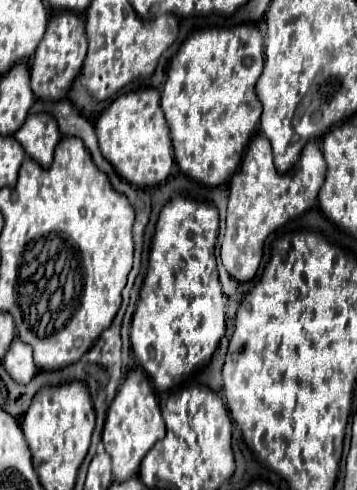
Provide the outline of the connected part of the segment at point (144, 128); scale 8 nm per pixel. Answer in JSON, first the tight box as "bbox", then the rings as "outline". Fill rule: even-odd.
{"bbox":[95,88,173,188],"outline":[[[155,88],[135,90],[119,96],[97,120],[95,132],[103,158],[111,162],[117,174],[139,188],[165,182],[173,168],[171,132],[161,110],[161,94]]]}

